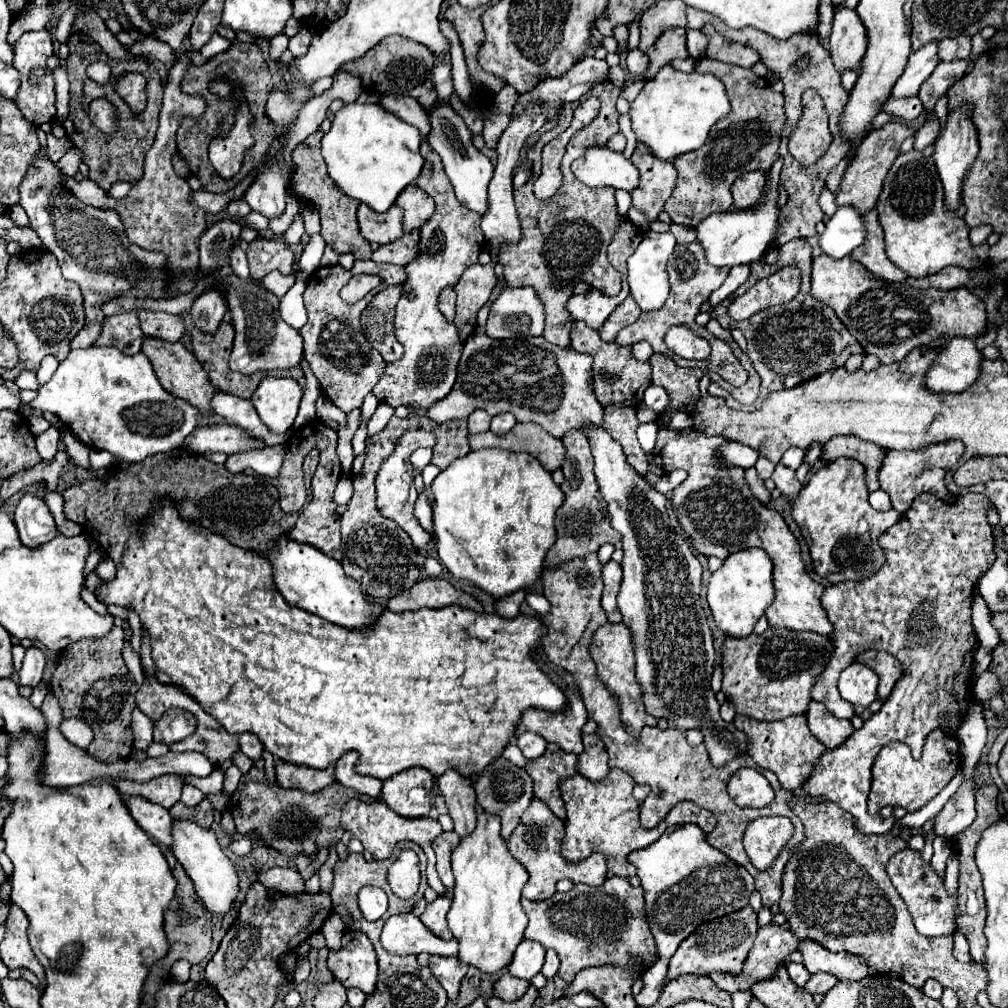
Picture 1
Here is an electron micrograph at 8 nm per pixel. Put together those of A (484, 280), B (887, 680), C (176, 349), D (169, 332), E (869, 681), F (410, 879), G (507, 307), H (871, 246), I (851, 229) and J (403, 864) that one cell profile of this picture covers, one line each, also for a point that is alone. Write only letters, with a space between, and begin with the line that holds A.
A
B
C
D
E
F J
G
H
I

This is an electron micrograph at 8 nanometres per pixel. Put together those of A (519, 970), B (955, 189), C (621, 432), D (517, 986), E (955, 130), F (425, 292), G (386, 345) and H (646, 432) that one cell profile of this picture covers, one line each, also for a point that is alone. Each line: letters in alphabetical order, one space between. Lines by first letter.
A
B E
C
D
F
G
H

